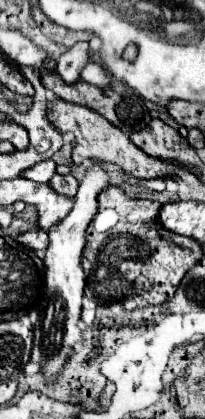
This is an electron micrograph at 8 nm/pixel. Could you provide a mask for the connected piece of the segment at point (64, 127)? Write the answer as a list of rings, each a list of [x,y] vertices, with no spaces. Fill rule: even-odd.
[[[58,100],[50,106],[48,118],[60,132],[74,132],[76,144],[74,144],[72,158],[74,158],[76,166],[82,164],[82,160],[86,160],[86,158],[98,160],[98,162],[112,162],[112,164],[122,166],[128,174],[132,174],[136,178],[164,178],[166,174],[174,174],[178,168],[182,168],[174,162],[166,162],[166,160],[160,160],[160,158],[146,156],[138,146],[132,144],[132,140],[120,128],[112,126],[106,118],[102,118],[100,114],[96,114],[96,112],[84,108],[84,106],[76,106],[76,104]]]

